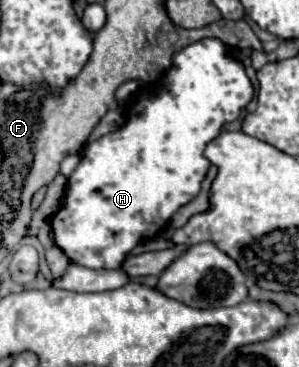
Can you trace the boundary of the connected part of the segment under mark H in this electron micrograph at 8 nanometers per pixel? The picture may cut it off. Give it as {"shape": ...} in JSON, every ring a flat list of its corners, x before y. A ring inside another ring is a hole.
{"shape":[[201,39,189,47,185,47,183,51,175,53,173,55,173,67,165,73,161,85,157,85,155,89,151,89,149,93,143,93,137,101,137,105,133,109,127,109,127,121,113,133,107,133,103,135,99,141,95,143,89,143,83,153,81,153,81,161,77,165,77,169,71,173,69,177,69,187,67,187,67,195,65,195,65,203,61,205,61,209,53,215,51,219,51,227,55,231,55,243,57,247,61,247,65,251,65,255,77,263,77,265,83,265,83,267,91,267,91,269,119,269,123,259,127,257,127,253,139,245,141,241,145,239,153,239,157,237,165,227,167,227,167,221,169,217,181,207,185,205,187,201,191,201,199,189,201,189,201,179,205,177,207,169,209,169,209,161,203,157,203,149,209,141,213,141,221,129,223,129,223,123,229,123,229,121,235,121,241,117,241,111,247,107,247,103,251,101,253,97,253,85,251,81,247,79,245,75,245,67,241,61,233,59,233,53,229,51,229,47,225,43,221,43,219,39]]}

